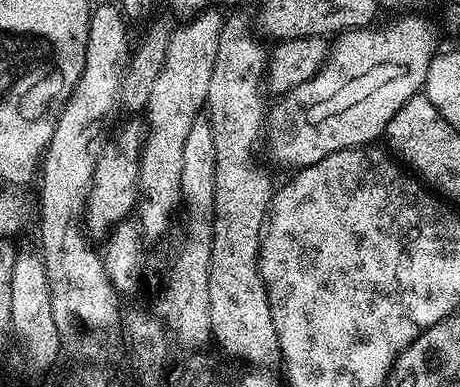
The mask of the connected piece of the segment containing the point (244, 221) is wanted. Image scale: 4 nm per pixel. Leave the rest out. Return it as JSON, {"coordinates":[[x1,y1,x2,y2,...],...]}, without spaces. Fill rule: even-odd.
{"coordinates":[[225,27,220,31,220,42,218,51,214,55,214,71,210,71,210,91,208,92,208,104,206,116,210,123,210,131,214,131,214,211,212,212,212,250,210,251,210,327,212,328,212,341,214,345,224,352,228,357,237,357,248,361,257,362,265,367,277,364,280,355,280,344,278,343,278,331,274,331,274,319,270,315,270,303,264,290,264,284,260,278,258,258,260,255,260,243,262,234,266,228,266,218,272,203,274,184,260,169,255,169,256,161,252,158,252,148,256,140,261,140,262,130,266,125,266,105,260,102,260,75,266,71,266,49,259,45,252,37,240,37,240,33,231,27]]}

